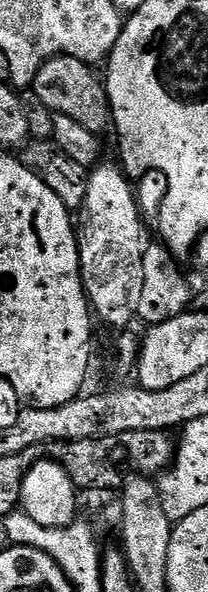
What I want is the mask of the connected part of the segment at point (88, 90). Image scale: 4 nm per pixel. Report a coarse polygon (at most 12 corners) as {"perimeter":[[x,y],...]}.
{"perimeter":[[59,54],[33,93],[102,135],[112,121],[104,83],[86,62]]}

